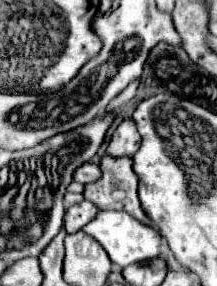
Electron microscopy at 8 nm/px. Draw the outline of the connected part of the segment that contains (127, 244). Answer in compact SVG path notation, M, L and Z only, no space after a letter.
M98 211L98 215L82 231L86 235L94 237L104 247L110 261L120 265L120 267L126 267L126 265L132 265L132 263L144 263L144 261L160 255L160 235L158 235L158 231L148 227L148 225L138 223L126 211Z

